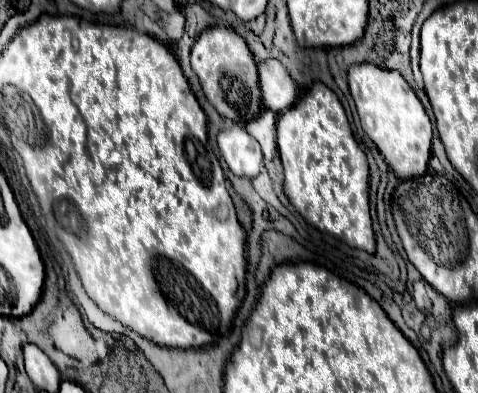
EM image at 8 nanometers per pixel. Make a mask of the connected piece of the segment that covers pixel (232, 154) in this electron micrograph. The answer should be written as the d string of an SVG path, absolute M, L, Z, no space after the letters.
M239 125L217 135L217 145L229 169L239 177L257 177L263 167L263 153L259 143Z

